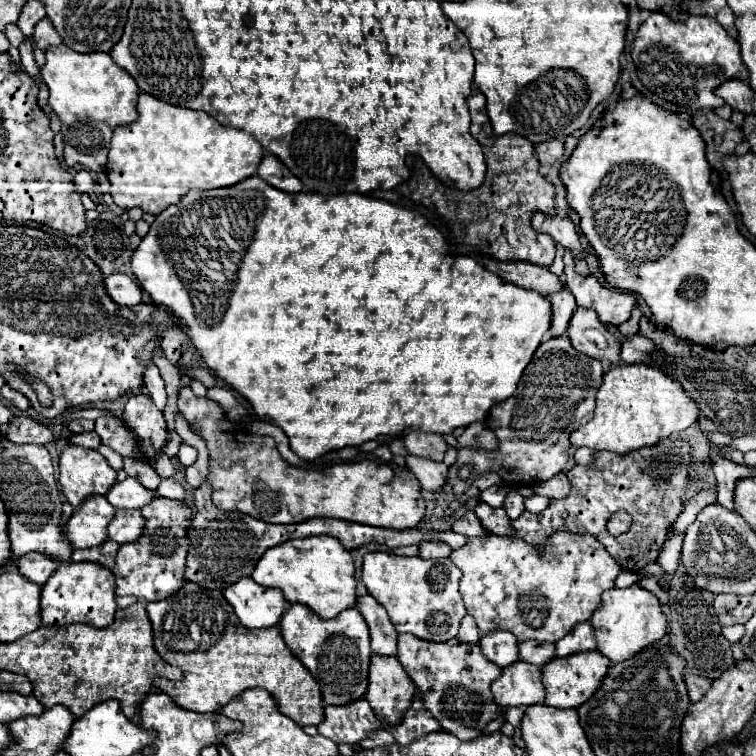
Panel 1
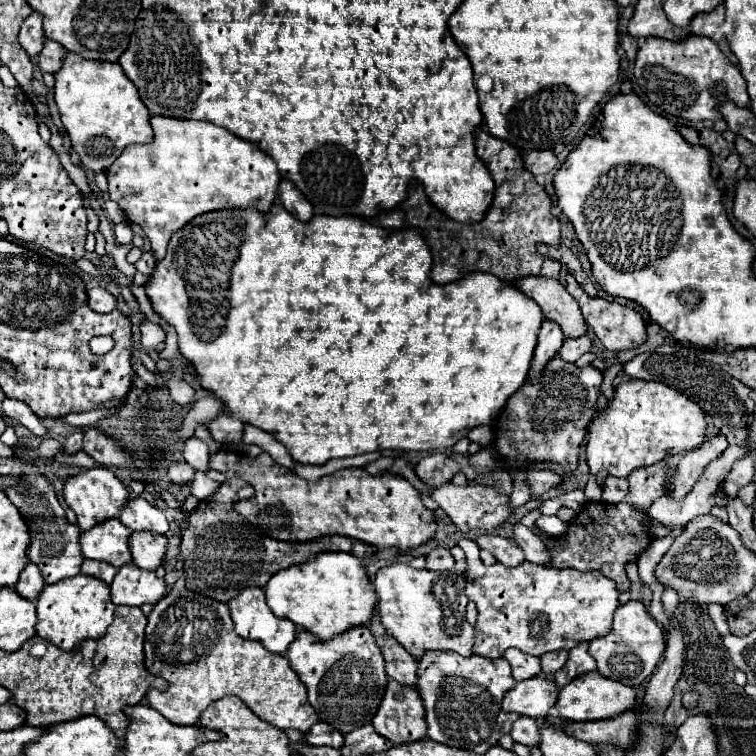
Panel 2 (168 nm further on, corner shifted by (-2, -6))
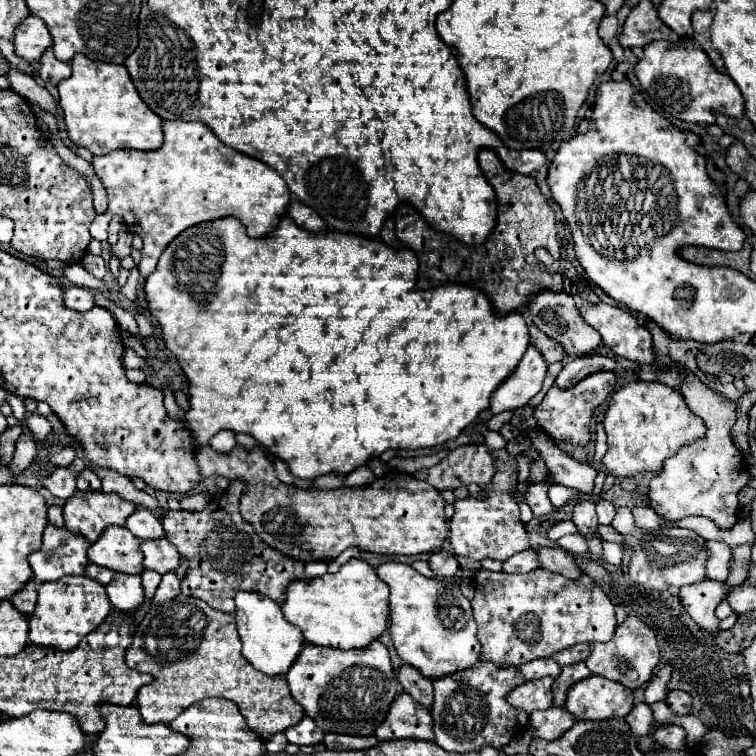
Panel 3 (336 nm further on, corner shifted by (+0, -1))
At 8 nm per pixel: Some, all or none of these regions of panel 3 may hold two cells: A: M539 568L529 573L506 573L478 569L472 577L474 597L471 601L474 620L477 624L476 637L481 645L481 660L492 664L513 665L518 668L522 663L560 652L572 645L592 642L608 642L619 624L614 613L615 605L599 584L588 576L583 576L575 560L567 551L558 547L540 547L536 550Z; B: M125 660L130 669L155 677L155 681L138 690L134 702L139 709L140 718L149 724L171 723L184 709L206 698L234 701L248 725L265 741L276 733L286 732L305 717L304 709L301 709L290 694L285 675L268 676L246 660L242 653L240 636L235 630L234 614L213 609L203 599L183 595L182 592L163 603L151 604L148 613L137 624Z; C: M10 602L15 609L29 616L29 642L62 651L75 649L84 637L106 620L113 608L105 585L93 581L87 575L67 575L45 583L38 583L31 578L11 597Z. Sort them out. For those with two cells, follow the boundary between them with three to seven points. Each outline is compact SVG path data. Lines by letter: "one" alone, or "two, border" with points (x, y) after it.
A: two, border (539, 568), (545, 568), (569, 577), (582, 576)
B: one
C: two, border (38, 583), (35, 605), (31, 616)

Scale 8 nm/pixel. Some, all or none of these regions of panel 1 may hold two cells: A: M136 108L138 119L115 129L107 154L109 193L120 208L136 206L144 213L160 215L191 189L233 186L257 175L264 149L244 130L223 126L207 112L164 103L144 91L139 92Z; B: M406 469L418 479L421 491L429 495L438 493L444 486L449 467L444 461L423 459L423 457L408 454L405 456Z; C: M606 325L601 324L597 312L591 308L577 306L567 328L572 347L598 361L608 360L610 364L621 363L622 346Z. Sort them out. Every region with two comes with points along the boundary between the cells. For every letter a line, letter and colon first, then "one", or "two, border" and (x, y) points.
A: one
B: one
C: one

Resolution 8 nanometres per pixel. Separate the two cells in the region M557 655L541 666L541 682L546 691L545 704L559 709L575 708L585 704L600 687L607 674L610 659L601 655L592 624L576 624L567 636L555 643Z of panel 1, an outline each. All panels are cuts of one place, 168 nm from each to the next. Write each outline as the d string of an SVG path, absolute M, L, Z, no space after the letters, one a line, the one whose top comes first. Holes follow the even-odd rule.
M576 624L567 636L555 643L556 653L559 657L570 656L578 652L597 649L597 640L592 624Z
M598 649L564 657L556 655L541 666L541 682L546 691L545 704L559 709L578 709L600 687L601 680L607 674L609 666L610 659L601 655Z

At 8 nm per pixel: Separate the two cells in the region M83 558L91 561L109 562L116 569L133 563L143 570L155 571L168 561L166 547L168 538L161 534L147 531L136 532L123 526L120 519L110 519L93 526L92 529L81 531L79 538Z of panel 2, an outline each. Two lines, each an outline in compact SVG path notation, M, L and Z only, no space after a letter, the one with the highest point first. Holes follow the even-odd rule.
M110 519L93 526L92 529L81 531L79 545L81 545L83 558L91 561L109 562L116 569L133 563L133 556L130 552L129 541L133 530L123 526L120 519Z
M133 531L129 541L133 564L143 570L155 571L168 561L167 546L168 538L164 535Z

